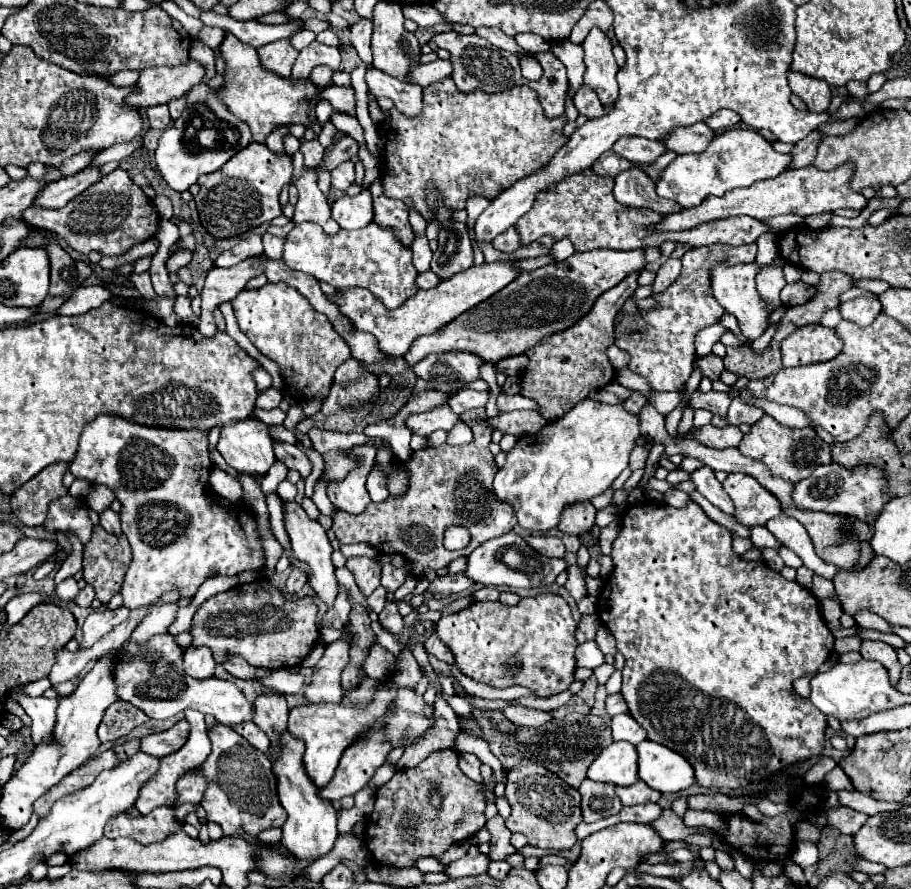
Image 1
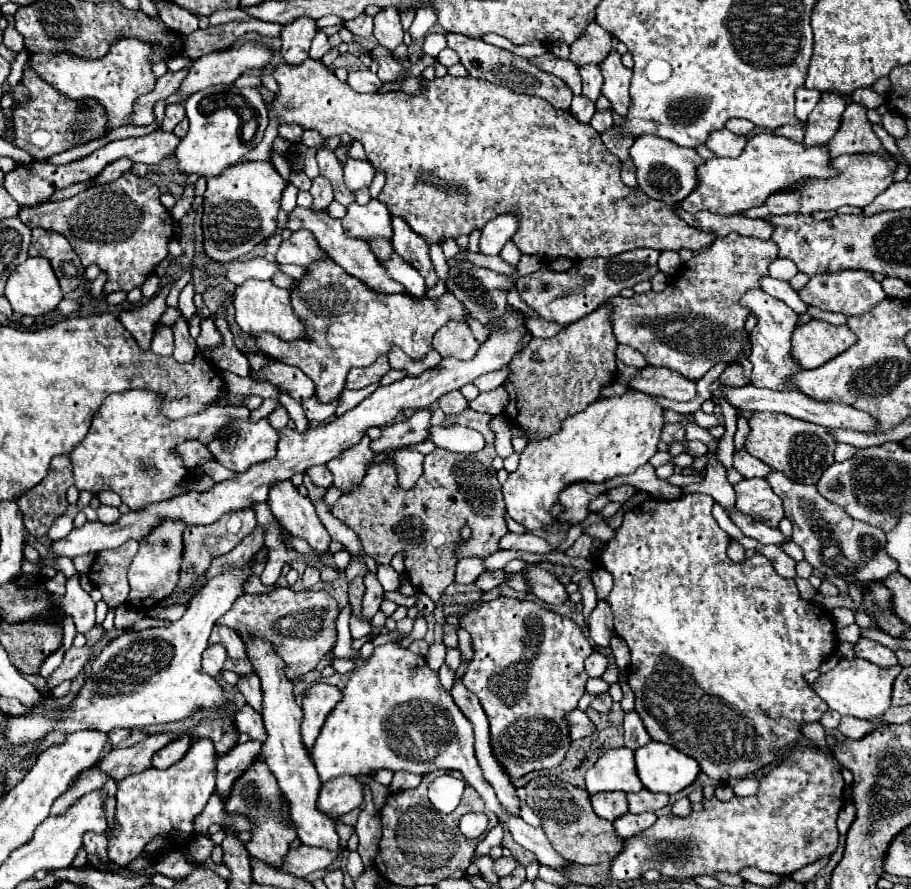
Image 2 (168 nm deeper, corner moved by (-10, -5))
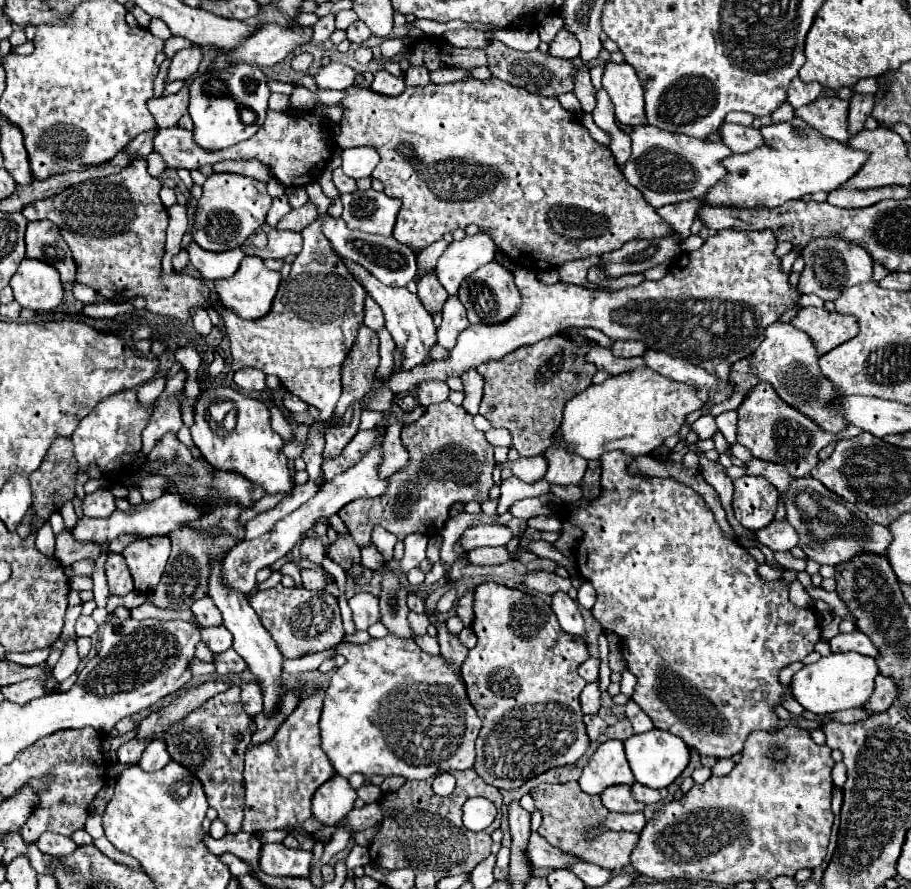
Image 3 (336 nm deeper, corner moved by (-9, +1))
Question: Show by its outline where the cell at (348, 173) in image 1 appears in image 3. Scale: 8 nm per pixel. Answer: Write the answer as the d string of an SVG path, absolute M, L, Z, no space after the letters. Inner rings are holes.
M357 146L357 148L345 148L341 152L343 156L343 170L347 176L359 180L365 176L371 176L373 168L379 164L379 154L373 146Z

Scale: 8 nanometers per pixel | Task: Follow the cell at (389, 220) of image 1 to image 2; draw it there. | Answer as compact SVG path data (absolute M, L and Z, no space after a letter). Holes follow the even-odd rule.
M392 216L392 246L396 254L400 254L408 264L412 264L424 276L428 288L436 284L438 276L430 262L426 240L420 238L416 232L412 232L410 226L400 216Z

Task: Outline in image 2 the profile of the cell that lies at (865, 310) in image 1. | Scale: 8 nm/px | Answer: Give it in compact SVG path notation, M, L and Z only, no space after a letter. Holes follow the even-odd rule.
M844 272L844 274L820 274L816 278L810 278L810 282L804 286L804 290L798 292L800 298L808 306L818 306L820 310L828 312L842 312L848 316L860 316L870 312L876 304L884 302L888 296L882 290L882 284L872 278L868 272Z

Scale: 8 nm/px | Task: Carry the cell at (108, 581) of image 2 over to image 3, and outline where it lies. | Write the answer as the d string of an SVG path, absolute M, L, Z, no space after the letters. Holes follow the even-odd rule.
M109 552L107 564L105 564L105 574L107 574L107 582L109 582L111 594L115 594L115 596L125 596L125 594L133 592L135 584L133 584L133 580L131 580L129 568L127 568L127 564L125 564L125 560L123 560L121 554Z

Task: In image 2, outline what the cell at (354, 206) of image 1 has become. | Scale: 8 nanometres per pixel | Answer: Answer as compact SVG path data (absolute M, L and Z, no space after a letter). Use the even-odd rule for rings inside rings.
M370 200L368 204L360 206L352 202L348 206L346 216L342 218L342 226L350 238L390 238L392 226L390 226L390 212L380 200Z

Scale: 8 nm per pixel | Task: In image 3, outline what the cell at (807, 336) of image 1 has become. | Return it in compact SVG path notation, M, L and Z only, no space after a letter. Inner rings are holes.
M801 308L791 318L791 324L811 336L811 340L817 346L819 356L851 340L859 330L855 316L827 312L825 308Z

